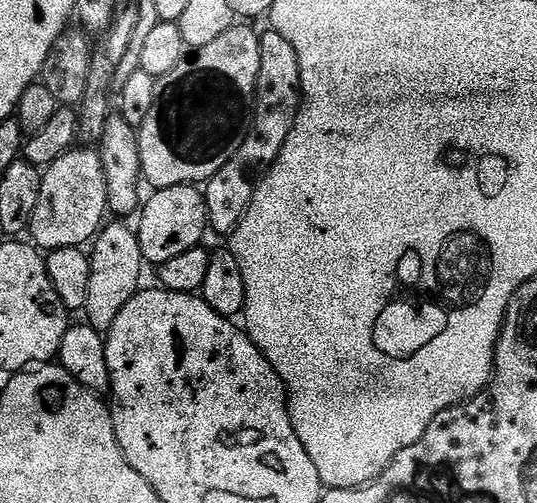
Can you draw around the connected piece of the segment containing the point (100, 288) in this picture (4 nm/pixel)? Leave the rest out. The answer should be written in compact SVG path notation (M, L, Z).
M107 222L93 240L90 257L90 280L88 281L88 301L84 308L85 322L100 332L112 329L116 317L120 317L120 309L128 305L128 301L140 290L138 282L142 279L144 260L140 253L138 237L133 226L125 227L125 222Z

